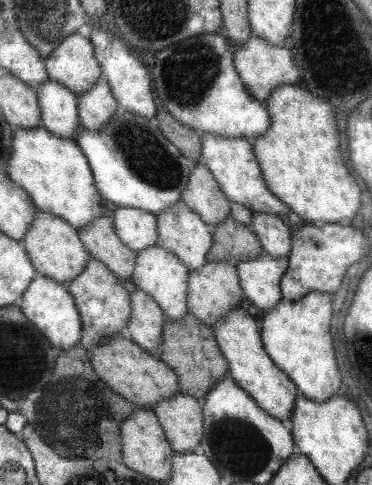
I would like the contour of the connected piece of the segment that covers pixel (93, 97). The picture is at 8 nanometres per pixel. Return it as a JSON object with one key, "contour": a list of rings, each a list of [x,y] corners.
{"contour":[[[99,78],[95,86],[79,93],[79,116],[82,118],[83,129],[98,130],[107,122],[111,122],[118,104],[110,91],[110,85]]]}

